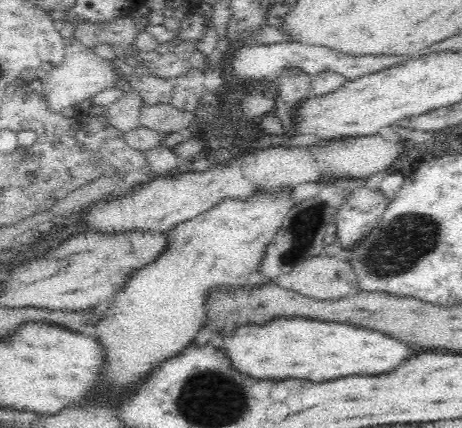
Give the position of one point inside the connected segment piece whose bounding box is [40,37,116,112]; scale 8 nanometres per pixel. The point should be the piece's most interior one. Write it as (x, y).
(81, 74)

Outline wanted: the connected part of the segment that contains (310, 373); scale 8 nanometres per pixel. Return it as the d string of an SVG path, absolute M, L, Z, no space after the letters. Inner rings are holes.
M278 318L264 326L246 324L244 328L238 328L230 338L224 338L222 352L230 356L232 366L238 372L244 372L256 380L304 378L312 382L326 382L352 374L376 376L398 368L412 356L410 348L398 340L352 324Z

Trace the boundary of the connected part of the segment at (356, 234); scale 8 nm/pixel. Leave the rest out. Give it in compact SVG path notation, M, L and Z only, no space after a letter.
M355 188L336 211L335 232L341 249L347 252L378 227L388 204L379 189Z

